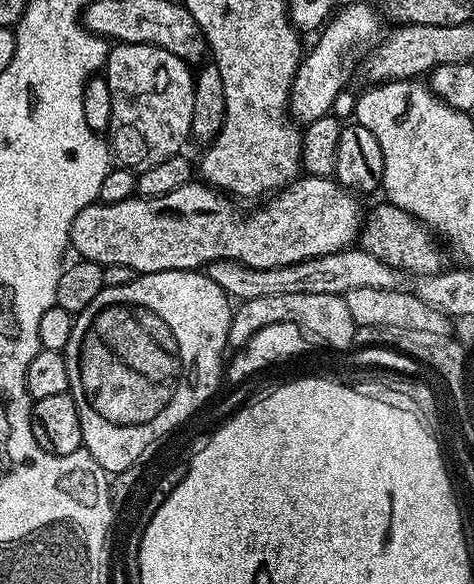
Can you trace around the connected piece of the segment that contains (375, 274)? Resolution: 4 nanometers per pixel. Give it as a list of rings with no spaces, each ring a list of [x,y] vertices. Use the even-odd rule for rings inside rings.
[[[348,248],[329,252],[309,260],[301,260],[292,266],[281,268],[249,268],[233,260],[210,262],[205,268],[209,280],[217,284],[232,299],[244,302],[257,300],[257,296],[285,296],[286,294],[337,294],[343,296],[353,288],[400,289],[405,275],[395,270],[385,260],[377,260],[369,251],[362,248]]]

